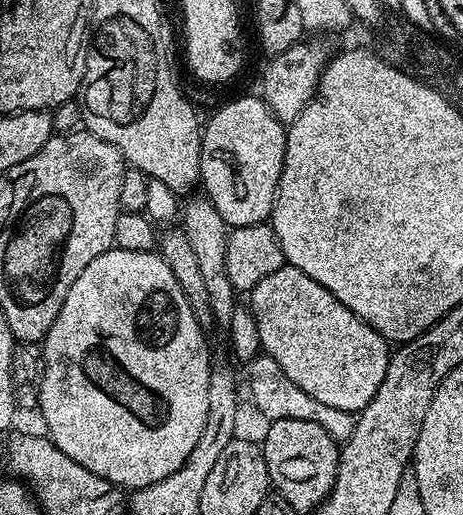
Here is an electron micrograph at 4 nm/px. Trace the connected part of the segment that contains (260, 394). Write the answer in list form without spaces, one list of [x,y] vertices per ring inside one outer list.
[[[258,355],[248,362],[249,369],[249,393],[253,396],[253,405],[265,416],[266,422],[278,421],[279,419],[307,419],[307,423],[319,423],[327,435],[338,443],[348,440],[353,430],[354,414],[347,411],[339,411],[339,407],[327,407],[327,403],[319,403],[319,399],[311,399],[307,391],[302,391],[283,375],[283,367],[275,363],[275,359]]]

